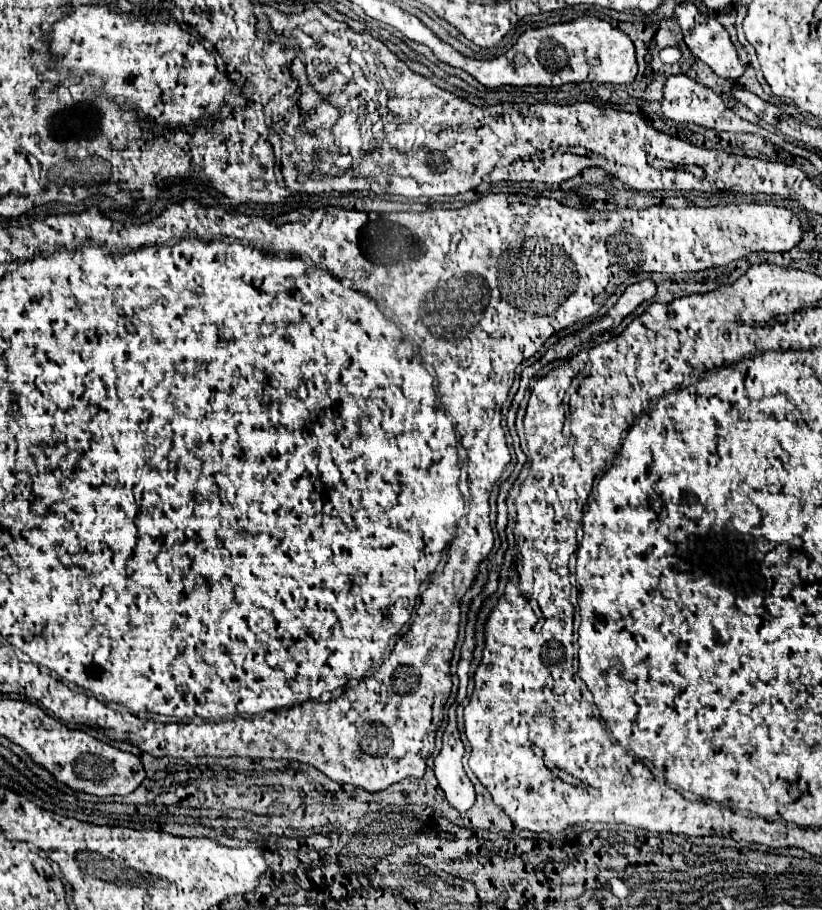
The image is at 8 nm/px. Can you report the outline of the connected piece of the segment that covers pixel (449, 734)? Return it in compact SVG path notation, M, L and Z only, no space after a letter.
M452 706L448 716L448 726L442 738L442 750L434 760L434 772L440 788L446 794L446 800L458 812L466 812L474 804L474 784L462 768L464 744L458 732L456 710Z

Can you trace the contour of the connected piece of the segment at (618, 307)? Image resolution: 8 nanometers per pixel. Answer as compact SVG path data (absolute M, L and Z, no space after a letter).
M642 280L638 284L632 284L626 288L626 292L620 296L620 300L608 310L608 316L614 320L614 324L620 324L628 314L632 314L642 302L650 300L656 294L654 280Z

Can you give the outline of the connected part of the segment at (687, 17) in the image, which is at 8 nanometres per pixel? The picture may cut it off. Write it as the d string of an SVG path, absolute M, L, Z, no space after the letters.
M682 2L680 6L676 6L676 16L678 16L678 24L682 28L684 42L696 58L700 58L704 64L708 64L720 78L738 80L744 74L744 66L738 60L738 52L734 48L734 44L730 42L728 32L722 28L722 24L718 20L702 16L692 2Z

